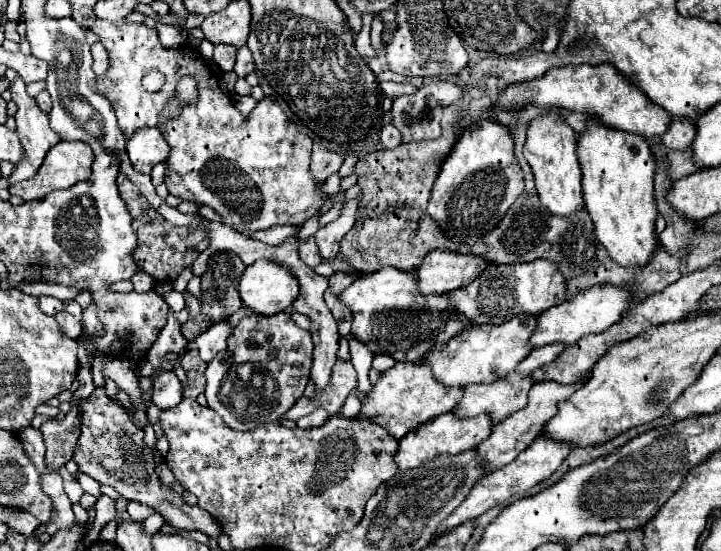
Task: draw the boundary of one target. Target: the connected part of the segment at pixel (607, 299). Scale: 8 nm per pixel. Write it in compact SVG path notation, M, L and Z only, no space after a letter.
M589 287L587 291L579 291L579 295L573 295L561 305L551 307L551 311L539 315L537 329L529 339L529 343L533 347L543 347L557 341L573 345L585 335L603 333L613 323L617 323L625 311L627 311L627 291L619 291L619 287Z

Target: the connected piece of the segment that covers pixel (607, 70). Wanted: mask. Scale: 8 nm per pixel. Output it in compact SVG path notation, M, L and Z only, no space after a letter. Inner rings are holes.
M585 63L573 67L565 65L559 69L551 69L539 79L509 85L495 105L499 109L519 109L531 103L597 115L601 123L633 135L641 135L645 139L661 137L671 123L671 115L667 115L667 111L657 103L651 103L651 99L647 99L647 95L643 95L643 91L639 91L639 87L635 87L635 83L625 75L621 75L611 63L601 63L601 65Z

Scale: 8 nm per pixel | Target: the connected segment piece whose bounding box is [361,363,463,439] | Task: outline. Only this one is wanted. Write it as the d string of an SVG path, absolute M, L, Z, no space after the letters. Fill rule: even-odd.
M395 363L395 367L391 367L381 375L371 395L363 399L361 415L379 423L395 439L401 439L411 429L417 429L419 425L439 417L441 413L453 411L461 397L463 397L463 389L443 387L443 383L439 383L435 375L431 375L431 367L417 363Z

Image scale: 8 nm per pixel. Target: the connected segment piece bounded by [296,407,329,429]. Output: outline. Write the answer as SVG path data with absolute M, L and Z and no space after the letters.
M319 407L319 409L315 409L313 413L301 417L296 423L297 427L301 427L301 429L313 429L313 427L321 427L327 419L329 419L329 413Z

